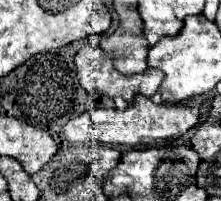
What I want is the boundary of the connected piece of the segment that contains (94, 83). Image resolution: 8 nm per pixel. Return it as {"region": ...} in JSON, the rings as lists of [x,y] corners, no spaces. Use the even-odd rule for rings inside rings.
{"region":[[[84,46],[76,54],[74,64],[78,70],[78,80],[88,94],[98,94],[98,96],[108,96],[108,98],[124,98],[128,104],[134,104],[134,98],[138,94],[152,98],[156,94],[162,78],[164,78],[164,74],[160,74],[160,70],[152,70],[152,68],[148,68],[144,74],[124,78],[124,74],[116,74],[112,62],[108,62],[108,58],[104,58],[104,52],[100,50],[100,46]]]}

